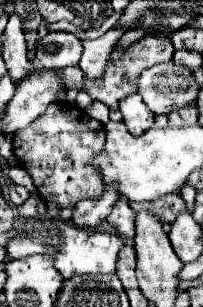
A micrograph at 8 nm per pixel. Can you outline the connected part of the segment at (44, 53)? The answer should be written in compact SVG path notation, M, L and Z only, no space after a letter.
M49 32L39 40L37 60L41 68L77 66L83 52L83 42L69 32Z

